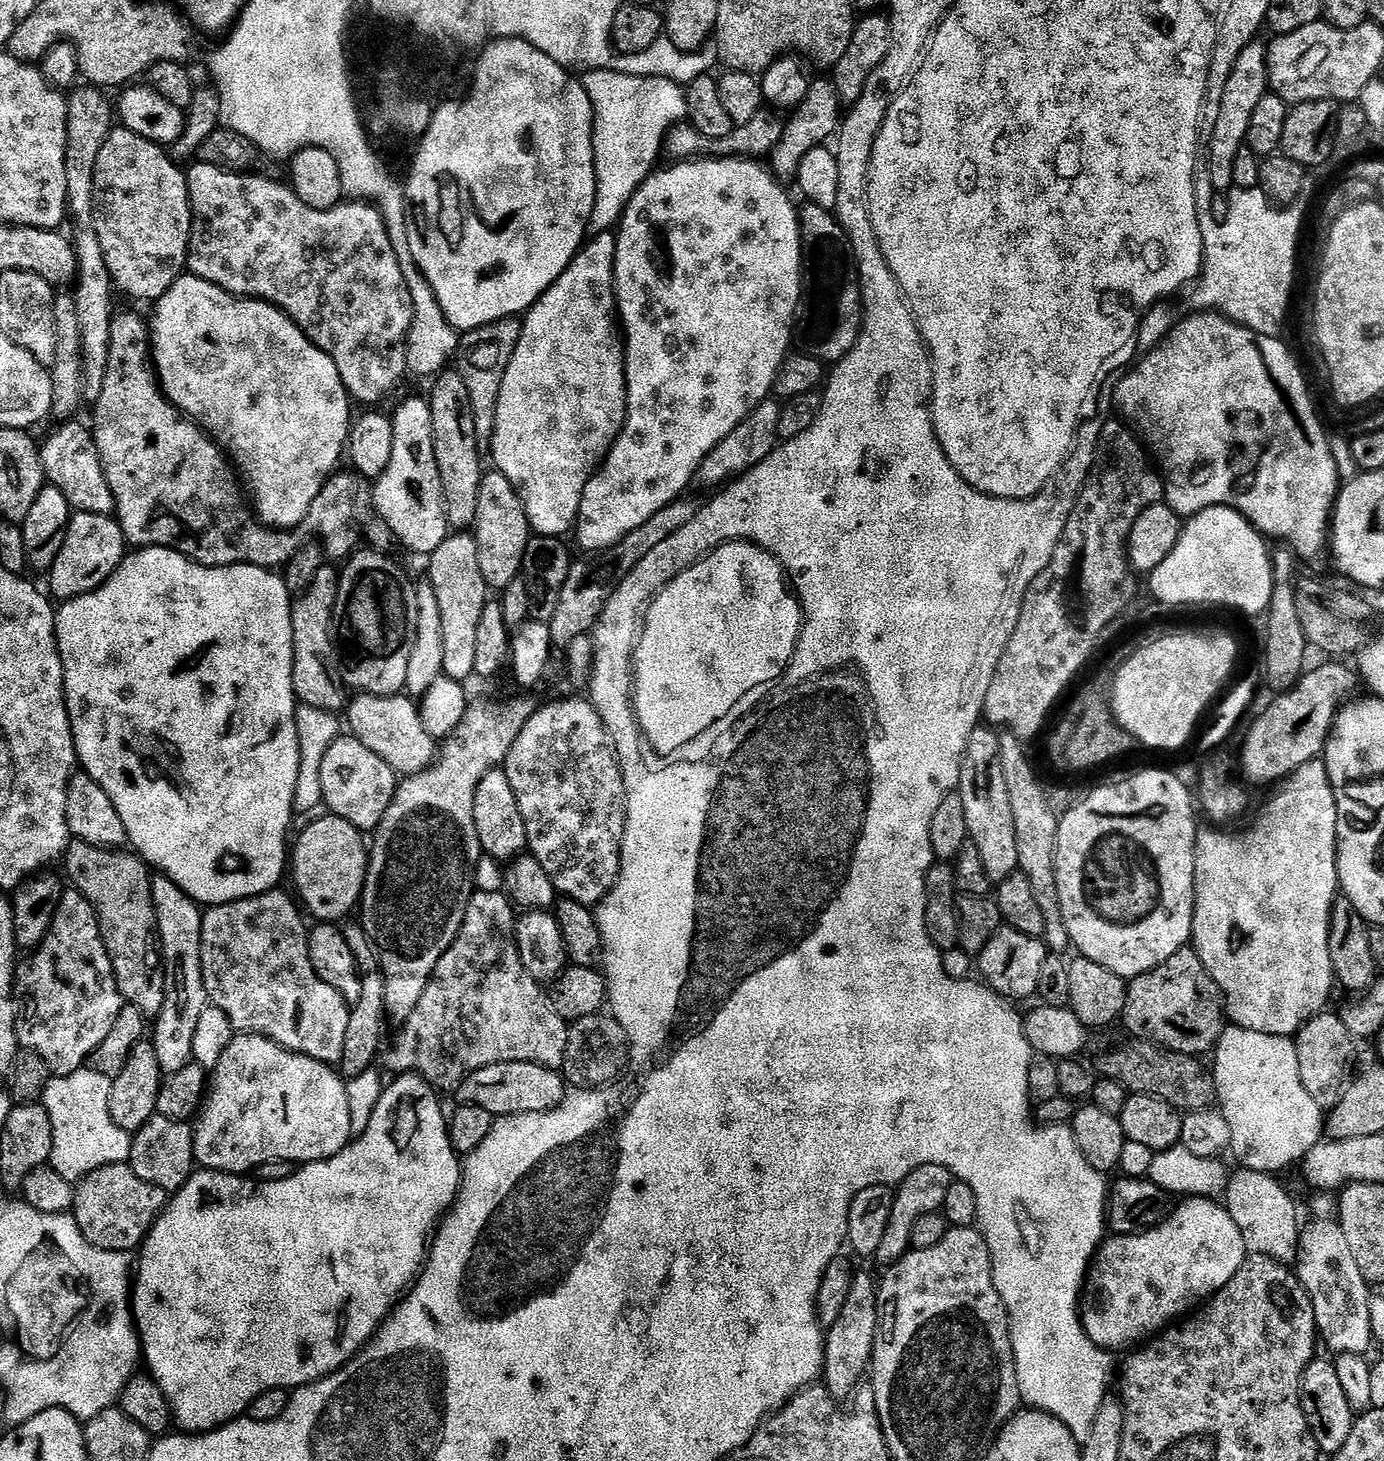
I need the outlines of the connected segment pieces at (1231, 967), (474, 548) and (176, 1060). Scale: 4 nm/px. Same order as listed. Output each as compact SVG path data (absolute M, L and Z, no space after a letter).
M1317 758L1306 762L1306 766L1298 766L1298 770L1292 773L1290 783L1285 792L1280 792L1268 805L1264 808L1264 813L1253 822L1252 828L1248 828L1245 832L1240 832L1235 836L1232 832L1204 832L1197 831L1196 834L1196 869L1194 870L1194 894L1196 895L1196 905L1194 906L1194 914L1192 915L1192 938L1191 947L1195 948L1198 958L1202 962L1202 966L1206 966L1206 970L1210 974L1210 978L1214 978L1214 982L1220 987L1220 994L1224 997L1226 1005L1226 1016L1235 1027L1245 1028L1246 1030L1258 1030L1258 1034L1278 1035L1295 1037L1308 1020L1313 1019L1321 1012L1329 1007L1328 999L1332 996L1332 988L1334 989L1334 977L1332 975L1332 967L1330 966L1330 946L1328 945L1328 931L1330 930L1330 918L1332 917L1332 903L1336 900L1340 892L1340 879L1338 878L1338 866L1336 865L1336 835L1338 834L1338 806L1334 802L1334 790L1332 783L1328 777L1328 771L1324 765L1323 759Z
M460 530L449 534L438 546L438 550L430 553L427 583L432 585L434 598L438 598L438 614L442 614L442 670L452 680L468 682L476 676L474 658L478 655L478 618L482 618L482 610L490 599L490 589L486 578L482 578L482 569L478 566L478 546L475 535Z
M159 874L150 879L150 898L156 911L156 934L164 974L164 997L160 1014L153 1023L156 1025L150 1028L150 1043L161 1073L171 1074L182 1071L190 1062L195 1023L209 1003L200 970L204 912L201 905L190 899L177 884L170 882L170 878Z

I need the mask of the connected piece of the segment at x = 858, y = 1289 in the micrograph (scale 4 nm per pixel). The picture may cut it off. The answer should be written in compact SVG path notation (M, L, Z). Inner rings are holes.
M857 1275L853 1279L848 1290L848 1297L842 1306L839 1318L834 1322L834 1326L827 1329L824 1336L824 1367L822 1369L822 1380L826 1385L830 1395L843 1398L852 1387L860 1380L860 1375L869 1371L872 1362L872 1347L876 1341L876 1294L878 1288L875 1283L868 1284L864 1276Z

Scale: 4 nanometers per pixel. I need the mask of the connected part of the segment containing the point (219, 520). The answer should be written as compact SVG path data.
M117 311L113 315L106 378L102 382L102 390L94 398L94 404L100 407L100 412L93 414L90 431L92 439L96 442L106 482L116 503L115 519L129 545L137 549L169 548L181 552L195 564L207 568L249 564L273 570L283 569L288 560L294 558L294 554L300 551L302 541L299 532L309 536L312 539L309 541L319 542L329 561L347 561L357 547L358 529L354 524L354 494L358 480L351 471L348 473L340 470L328 477L318 498L314 498L306 518L298 526L298 531L296 528L269 528L268 525L260 523L238 483L233 465L220 445L200 425L188 419L183 412L179 412L165 396L163 388L158 383L152 359L149 325L145 317L143 320L136 312Z

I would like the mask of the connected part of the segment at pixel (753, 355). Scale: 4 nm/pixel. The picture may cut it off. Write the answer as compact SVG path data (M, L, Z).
M722 156L719 158L688 158L683 162L676 162L673 168L661 167L659 170L653 171L648 180L634 194L634 198L630 198L630 202L626 206L624 216L620 219L618 227L615 229L616 234L616 265L612 271L612 283L616 289L616 312L618 313L619 323L622 325L622 343L624 346L624 377L626 378L626 390L628 391L628 409L626 410L626 418L624 419L624 429L620 432L620 437L612 443L612 449L608 451L608 455L602 461L602 467L597 470L594 475L586 482L586 490L582 494L582 502L580 509L576 515L576 527L574 529L574 537L588 552L603 553L605 548L614 546L626 534L630 534L630 530L638 530L638 526L642 526L642 522L646 522L646 518L650 518L650 514L658 514L658 510L662 510L662 506L666 506L670 502L681 499L685 495L684 492L688 488L688 483L691 480L697 479L700 471L700 463L708 457L710 450L714 450L714 446L718 446L718 442L722 442L722 438L726 438L726 434L730 434L730 430L734 430L734 426L738 426L746 419L762 401L769 399L773 395L776 386L776 376L780 373L780 368L784 361L790 355L790 349L794 344L794 329L796 326L796 309L800 307L800 298L802 295L802 269L804 266L804 249L802 247L802 237L800 234L800 214L797 205L792 205L790 197L784 193L784 188L779 179L767 167L764 168L763 163L757 162L752 158L741 158L738 156Z

